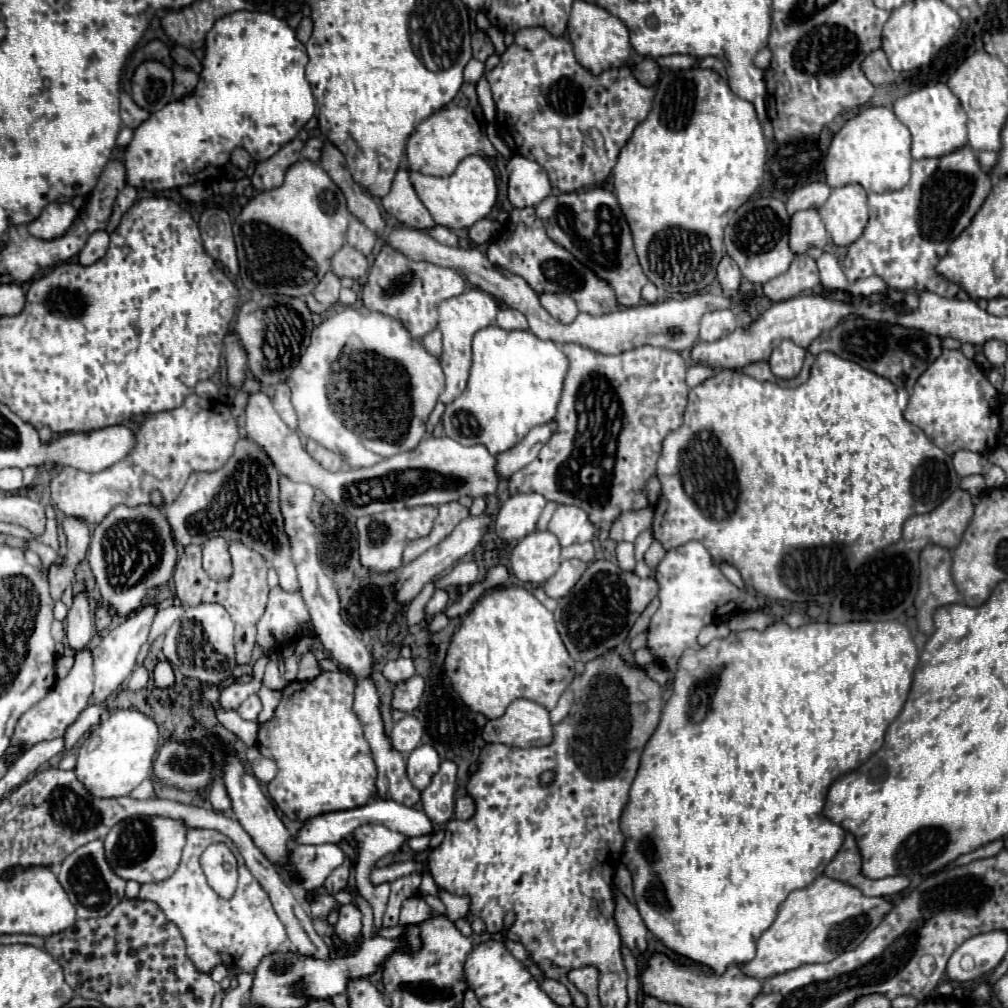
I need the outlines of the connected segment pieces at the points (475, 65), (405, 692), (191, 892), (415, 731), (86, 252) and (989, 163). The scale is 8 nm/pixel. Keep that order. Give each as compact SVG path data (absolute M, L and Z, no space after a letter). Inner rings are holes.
M471 58L471 60L469 60L469 64L465 66L463 76L465 76L465 80L467 80L469 84L477 84L477 82L479 82L479 78L483 76L483 72L485 72L485 64L483 64L481 60Z
M415 674L413 678L397 684L395 690L393 690L393 700L391 700L393 708L403 710L407 714L413 712L421 702L423 690L425 690L425 680L419 674Z
M199 828L189 830L183 848L183 858L175 874L161 882L143 884L139 892L139 900L155 902L165 912L167 920L179 928L187 944L187 958L193 962L193 966L199 972L205 974L211 974L211 970L219 964L233 970L231 972L233 976L243 972L253 972L255 966L259 964L259 958L263 958L263 954L271 954L281 944L287 942L285 924L275 914L269 894L257 882L257 878L249 874L235 844L225 834L215 830L199 830ZM215 842L227 844L239 862L239 884L235 896L229 900L213 892L199 866L199 858L205 852L205 848Z
M405 716L403 720L395 722L391 730L391 744L397 752L409 754L417 746L421 746L421 736L423 736L423 726L415 716Z
M99 230L99 232L91 234L91 238L87 240L87 246L85 246L85 248L81 250L81 254L79 254L79 264L81 264L81 266L91 266L91 264L95 264L99 258L105 256L107 248L109 248L109 234L107 234L107 232Z
M977 152L977 160L979 160L981 168L987 172L987 170L991 170L995 166L997 152Z

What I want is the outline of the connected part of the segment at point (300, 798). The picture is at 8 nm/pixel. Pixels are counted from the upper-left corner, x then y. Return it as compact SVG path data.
M321 672L311 682L291 682L283 690L283 700L275 710L273 720L259 726L257 748L263 756L275 760L279 772L269 782L269 794L281 812L297 822L307 822L315 816L353 810L377 798L377 766L363 734L363 724L353 712L355 678L347 672Z

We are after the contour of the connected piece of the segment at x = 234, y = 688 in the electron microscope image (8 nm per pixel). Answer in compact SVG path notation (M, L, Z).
M232 684L227 686L223 692L221 692L221 698L219 698L219 702L221 704L221 708L225 708L225 710L237 710L239 706L241 706L241 702L245 700L247 694L253 694L253 692L257 692L261 686L249 686L249 684Z

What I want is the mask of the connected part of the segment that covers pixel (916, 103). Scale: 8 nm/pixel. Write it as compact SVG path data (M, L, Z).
M933 84L919 88L917 92L911 92L907 96L901 96L895 102L895 116L909 128L913 144L911 144L911 156L913 160L919 158L939 158L945 154L951 154L955 150L961 150L967 146L967 118L961 108L959 98L951 94L947 84Z

